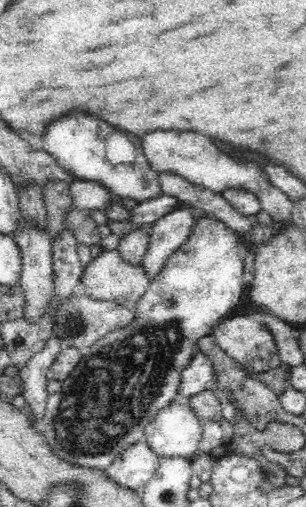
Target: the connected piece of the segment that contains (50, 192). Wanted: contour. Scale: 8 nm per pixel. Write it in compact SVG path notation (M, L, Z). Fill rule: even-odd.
M48 180L43 186L43 196L47 211L47 228L51 236L56 238L58 232L66 230L64 218L72 206L70 183L62 180Z

